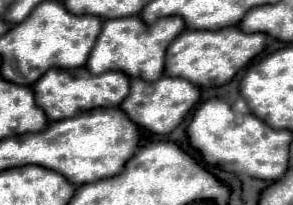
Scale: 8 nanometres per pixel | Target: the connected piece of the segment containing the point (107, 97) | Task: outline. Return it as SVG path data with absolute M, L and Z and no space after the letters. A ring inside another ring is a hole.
M85 67L77 69L49 69L43 73L33 85L35 103L45 111L49 121L59 121L65 117L73 117L81 111L89 111L95 107L117 107L129 93L129 79L123 73L107 71L101 75L91 75Z

